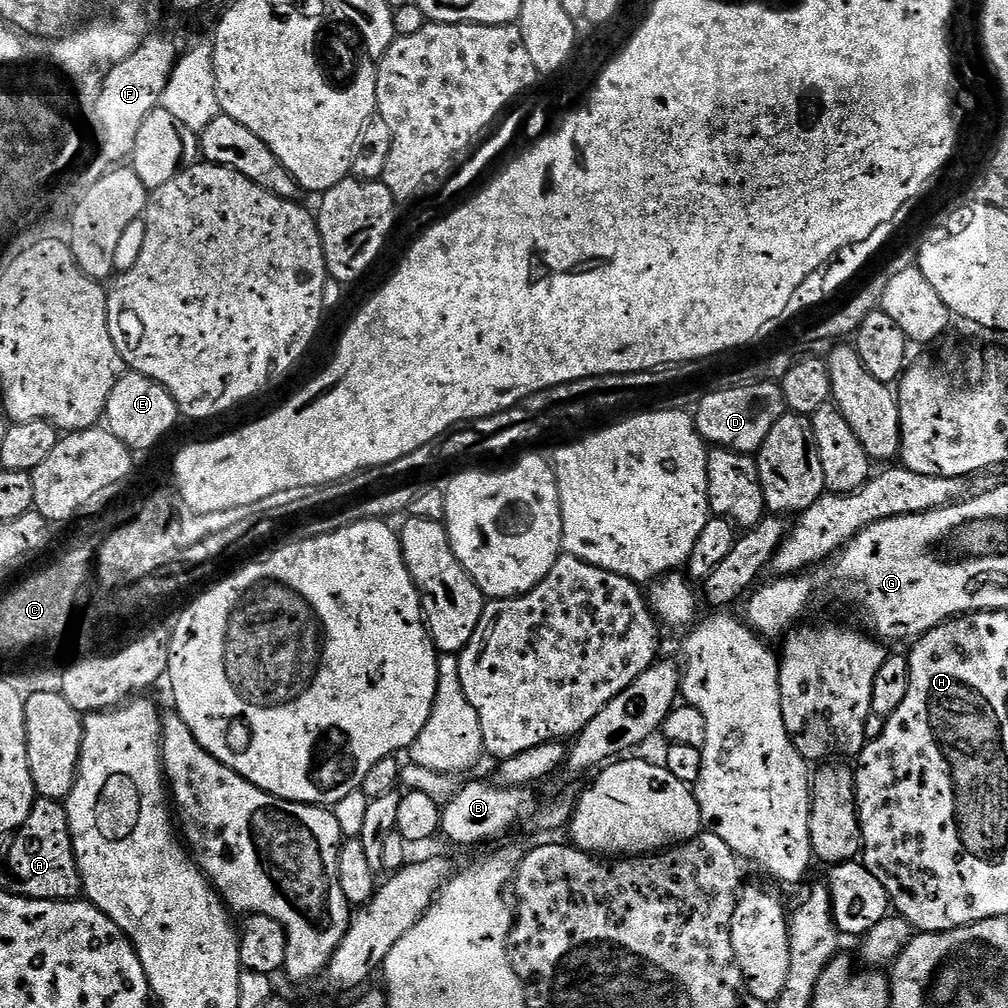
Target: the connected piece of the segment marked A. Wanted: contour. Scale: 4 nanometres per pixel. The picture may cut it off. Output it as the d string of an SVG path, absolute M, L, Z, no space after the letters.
M36 799L30 818L26 818L24 825L11 837L8 846L4 880L17 896L28 896L31 900L75 900L81 895L80 870L72 852L68 809L61 801Z

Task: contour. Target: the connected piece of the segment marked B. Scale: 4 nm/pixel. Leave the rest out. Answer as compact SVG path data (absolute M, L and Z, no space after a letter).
M472 780L455 789L452 797L443 805L440 814L440 832L452 844L480 844L483 840L496 840L519 824L533 824L552 832L569 823L574 811L571 803L552 800L549 804L539 804L531 787L505 788L499 782L487 784L484 780Z

